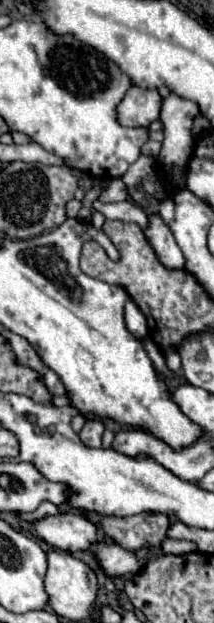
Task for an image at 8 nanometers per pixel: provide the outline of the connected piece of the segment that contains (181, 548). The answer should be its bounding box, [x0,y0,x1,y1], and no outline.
[161,538,197,554]

